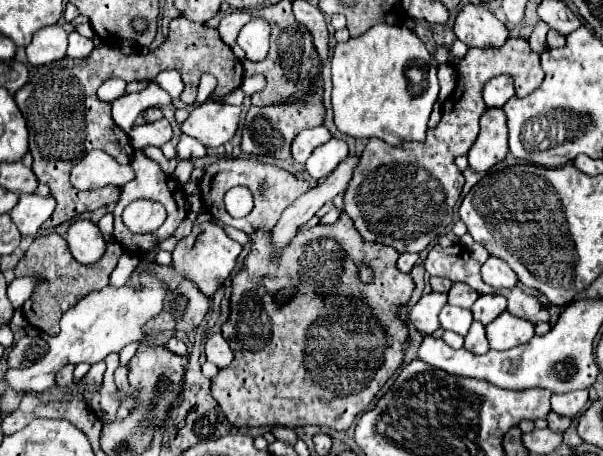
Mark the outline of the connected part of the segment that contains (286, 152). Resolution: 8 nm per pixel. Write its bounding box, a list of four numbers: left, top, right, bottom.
[242,79,324,159]

